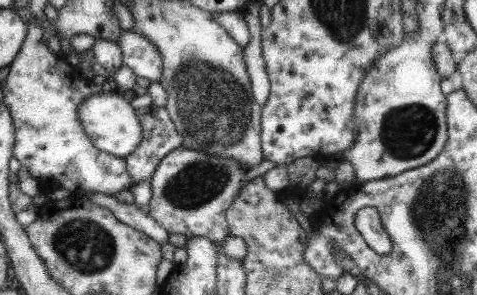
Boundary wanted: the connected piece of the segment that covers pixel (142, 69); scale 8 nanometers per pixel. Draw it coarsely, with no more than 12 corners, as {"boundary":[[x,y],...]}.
{"boundary":[[122,31],[115,44],[121,65],[149,82],[161,57],[142,34]]}

